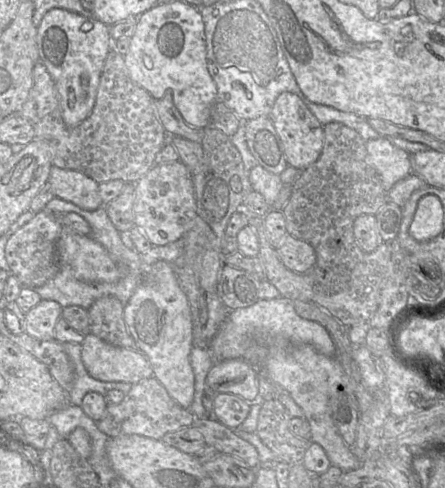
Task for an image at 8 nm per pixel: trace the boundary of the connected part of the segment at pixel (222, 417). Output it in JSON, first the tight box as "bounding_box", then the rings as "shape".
{"bounding_box":[212,393,251,429],"shape":[[[218,393],[213,400],[212,415],[230,429],[238,428],[247,418],[251,404],[229,393]]]}

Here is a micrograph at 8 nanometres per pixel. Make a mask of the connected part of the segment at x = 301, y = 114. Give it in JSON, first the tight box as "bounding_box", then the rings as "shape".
{"bounding_box":[268,92,324,170],"shape":[[[290,92],[281,93],[275,100],[268,117],[273,122],[283,144],[289,166],[304,170],[318,160],[324,145],[323,125],[297,95]]]}

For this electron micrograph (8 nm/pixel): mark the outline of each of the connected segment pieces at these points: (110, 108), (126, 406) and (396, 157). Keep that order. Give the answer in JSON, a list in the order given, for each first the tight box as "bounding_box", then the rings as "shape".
[{"bounding_box":[17,48,168,183],"shape":[[[112,48],[101,73],[93,110],[79,125],[65,124],[55,84],[41,62],[33,68],[33,85],[17,113],[31,123],[34,139],[50,143],[53,166],[81,172],[97,183],[139,181],[155,165],[156,155],[168,143],[168,134],[158,118],[153,98],[131,80],[125,55]]]},{"bounding_box":[97,377,195,440],"shape":[[[152,377],[132,384],[121,403],[108,405],[102,419],[97,422],[97,426],[109,438],[135,434],[160,440],[167,433],[191,427],[194,421],[195,416],[190,409],[181,407],[170,397],[165,387]]]},{"bounding_box":[365,138,413,191],"shape":[[[388,138],[368,140],[365,146],[366,162],[376,171],[386,191],[413,172],[411,155],[391,144]]]}]

